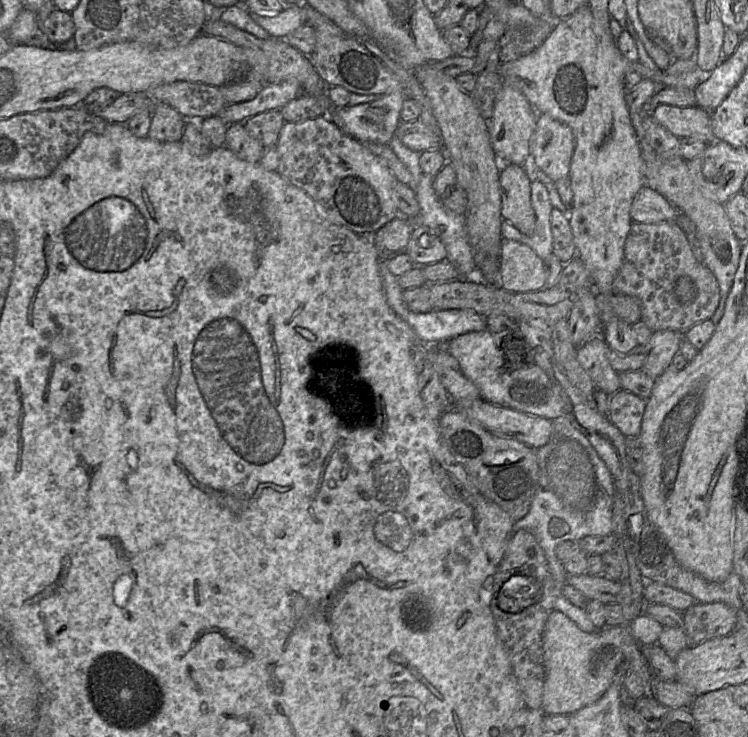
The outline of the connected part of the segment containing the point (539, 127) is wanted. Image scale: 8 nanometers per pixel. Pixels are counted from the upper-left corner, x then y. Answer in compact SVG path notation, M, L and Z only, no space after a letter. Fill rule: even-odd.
M538 113L530 139L530 162L544 171L554 182L569 177L575 148L570 127L548 114Z

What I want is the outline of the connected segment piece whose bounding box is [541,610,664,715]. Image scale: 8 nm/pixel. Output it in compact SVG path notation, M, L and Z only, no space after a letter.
M553 610L543 633L545 681L541 710L544 714L572 714L599 700L612 683L624 659L629 663L629 645L651 646L657 643L664 626L640 614L632 622L584 632L564 613Z

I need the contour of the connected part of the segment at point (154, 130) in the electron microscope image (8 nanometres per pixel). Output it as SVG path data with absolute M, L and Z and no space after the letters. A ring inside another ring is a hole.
M155 102L148 137L160 142L179 142L187 120L169 104Z

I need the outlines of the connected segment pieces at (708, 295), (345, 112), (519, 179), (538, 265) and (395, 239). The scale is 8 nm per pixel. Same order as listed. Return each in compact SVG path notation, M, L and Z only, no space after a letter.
M632 221L625 241L623 262L612 283L612 293L637 298L641 320L652 331L681 333L710 319L720 299L715 276L695 257L686 234L676 222Z
M394 91L372 102L334 108L328 117L345 134L361 143L385 145L391 142L400 123L406 98L401 91Z
M507 164L499 176L501 216L525 235L532 235L536 224L531 204L531 180L524 166Z
M504 239L500 255L501 286L512 292L534 292L546 285L544 261L527 245Z
M400 214L381 227L374 235L380 261L389 261L405 253L413 229L412 223Z

